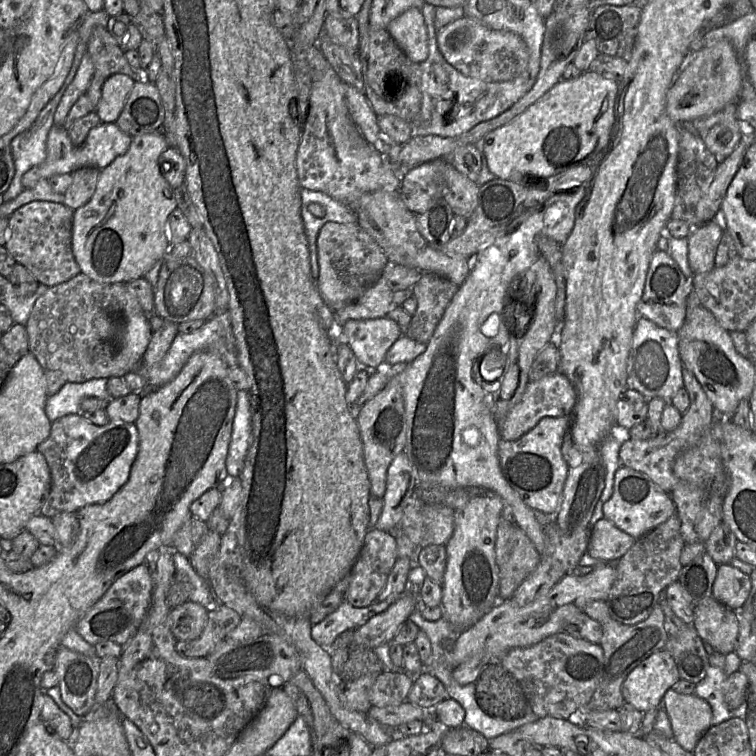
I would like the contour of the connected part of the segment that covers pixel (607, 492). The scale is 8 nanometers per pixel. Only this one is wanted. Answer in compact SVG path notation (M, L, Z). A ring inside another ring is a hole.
M608 436L599 447L599 452L606 468L606 477L604 489L590 519L590 529L595 525L596 522L604 517L603 505L613 494L615 473L622 465L619 457L621 445L622 443L614 436Z

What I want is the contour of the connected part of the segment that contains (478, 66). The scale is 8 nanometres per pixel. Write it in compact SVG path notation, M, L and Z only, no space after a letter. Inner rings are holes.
M466 15L438 31L437 45L445 60L459 72L485 81L504 82L517 78L529 61L529 50L519 35L490 29Z

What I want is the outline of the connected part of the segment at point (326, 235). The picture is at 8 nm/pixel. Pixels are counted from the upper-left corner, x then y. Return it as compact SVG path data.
M357 223L324 224L317 238L317 253L319 276L316 284L325 304L333 311L357 301L390 266L382 248Z

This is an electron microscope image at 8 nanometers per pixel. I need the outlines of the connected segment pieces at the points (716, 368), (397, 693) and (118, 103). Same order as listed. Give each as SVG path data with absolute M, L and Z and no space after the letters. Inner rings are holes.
M687 299L685 321L677 332L681 361L690 370L721 417L731 417L742 400L749 400L755 384L755 365L740 355L730 333L703 305L690 306Z
M385 670L380 673L370 692L372 706L400 705L408 700L414 684L414 677L403 671Z
M113 74L104 81L101 99L95 110L101 122L116 122L134 83L125 74Z

